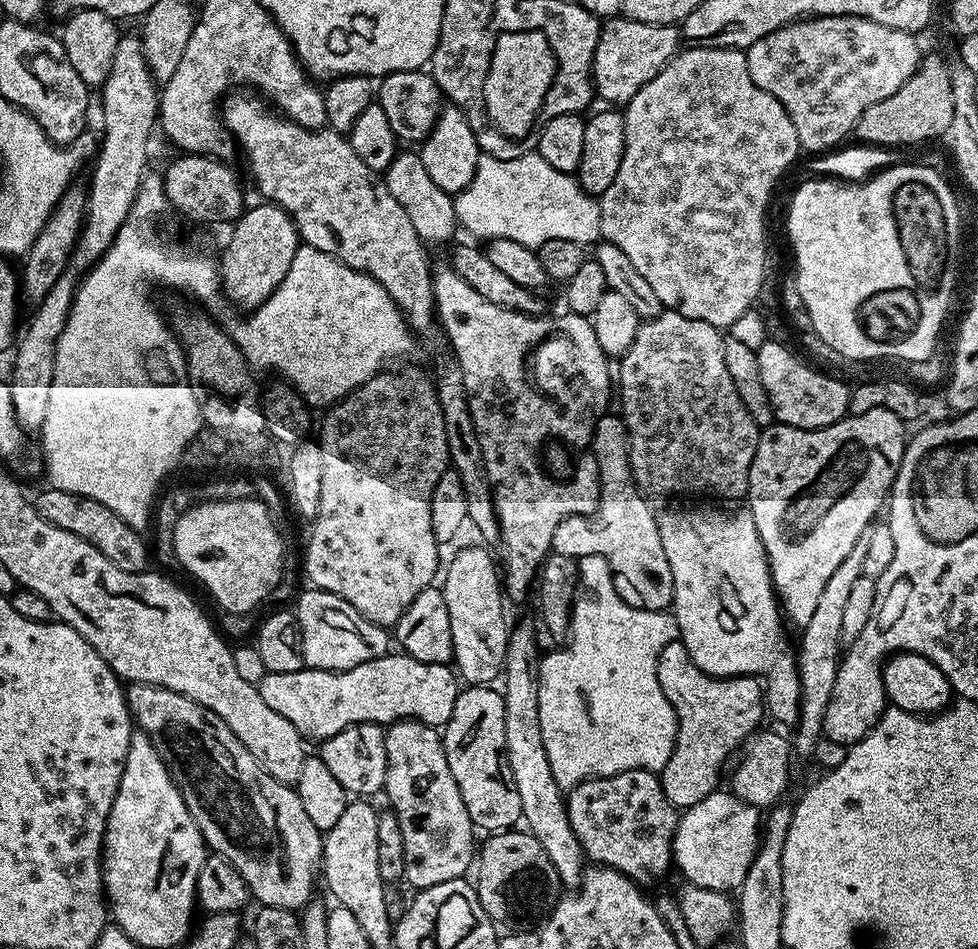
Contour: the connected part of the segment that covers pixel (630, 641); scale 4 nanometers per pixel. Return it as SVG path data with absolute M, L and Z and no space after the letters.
M585 554L579 557L578 584L588 591L588 596L582 595L573 603L571 611L571 628L568 630L565 646L561 652L552 652L540 661L538 675L538 718L542 722L542 746L546 746L546 758L550 762L550 770L554 772L554 778L560 784L561 789L571 790L583 780L590 780L597 776L613 776L619 772L625 772L631 768L647 768L648 771L659 773L666 766L670 754L676 745L676 715L666 702L666 694L662 694L662 686L658 686L658 674L656 663L660 657L660 651L671 641L679 637L680 631L676 625L676 617L671 611L655 612L649 608L635 608L625 602L616 593L616 587L612 581L612 568L603 558L595 554Z

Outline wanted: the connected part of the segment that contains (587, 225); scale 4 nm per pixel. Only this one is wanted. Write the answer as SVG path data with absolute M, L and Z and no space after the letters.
M536 152L509 160L481 155L470 186L455 193L454 203L459 227L481 236L484 242L513 240L539 249L550 238L566 238L585 246L601 239L599 199L586 194L575 175L554 170Z

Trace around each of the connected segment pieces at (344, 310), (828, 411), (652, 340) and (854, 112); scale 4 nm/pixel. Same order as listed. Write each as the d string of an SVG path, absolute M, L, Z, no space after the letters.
M301 246L294 254L294 262L290 262L290 271L286 273L286 278L282 278L282 282L274 290L274 294L270 294L270 298L266 298L266 302L262 302L257 308L251 309L247 313L248 320L240 320L233 328L230 328L230 335L233 342L242 350L242 354L252 365L253 369L261 370L265 368L268 372L281 372L283 379L296 389L296 393L306 401L313 409L324 410L343 400L352 389L362 386L362 382L366 382L371 376L377 372L385 371L387 360L392 360L395 356L404 356L412 348L414 337L408 331L408 324L404 321L404 315L398 310L398 306L390 298L390 294L386 294L386 290L374 278L370 278L368 273L359 272L353 268L343 266L332 266L336 268L324 268L324 264L328 264L330 257L322 254L322 250L314 250L307 246Z
M769 338L762 347L756 349L756 357L762 386L766 386L773 417L779 423L795 428L825 428L849 415L849 385L803 364L786 345L779 344L776 338Z
M664 310L641 323L630 350L619 357L618 412L628 431L628 453L636 487L649 497L672 496L675 492L721 496L724 500L747 497L748 475L762 428L750 418L750 410L742 406L742 398L734 390L734 378L730 378L724 361L724 338L725 333L710 322Z
M813 16L782 26L766 34L766 38L758 38L758 42L746 50L746 55L750 78L754 78L766 94L778 98L782 110L790 114L801 149L805 153L824 154L835 149L839 140L855 129L858 118L862 118L874 102L890 98L894 90L913 76L922 59L916 40L911 32L887 28L861 16Z

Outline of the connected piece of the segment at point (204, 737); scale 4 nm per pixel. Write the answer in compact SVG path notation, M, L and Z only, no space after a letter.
M129 683L126 688L126 695L128 698L128 710L132 714L135 727L139 731L145 732L151 738L152 745L156 747L156 752L164 759L166 770L176 784L176 788L182 794L182 802L186 806L186 810L190 810L190 818L194 818L194 822L202 834L205 845L215 855L226 858L230 862L230 866L234 866L234 870L238 870L238 874L242 874L242 878L246 878L246 886L248 887L251 899L257 905L266 908L278 906L279 908L290 908L293 910L303 909L304 905L313 899L312 887L315 886L316 880L318 884L318 877L322 872L324 837L321 829L316 828L314 822L310 822L310 817L306 814L306 809L302 807L302 798L298 798L295 787L290 784L278 782L272 777L256 761L254 754L250 754L250 750L246 750L246 746L242 746L242 742L236 737L234 730L230 730L230 726L226 726L226 722L222 722L222 718L218 718L218 714L214 714L206 706L202 706L198 702L194 702L190 698L178 694L174 690L166 690L153 684Z

